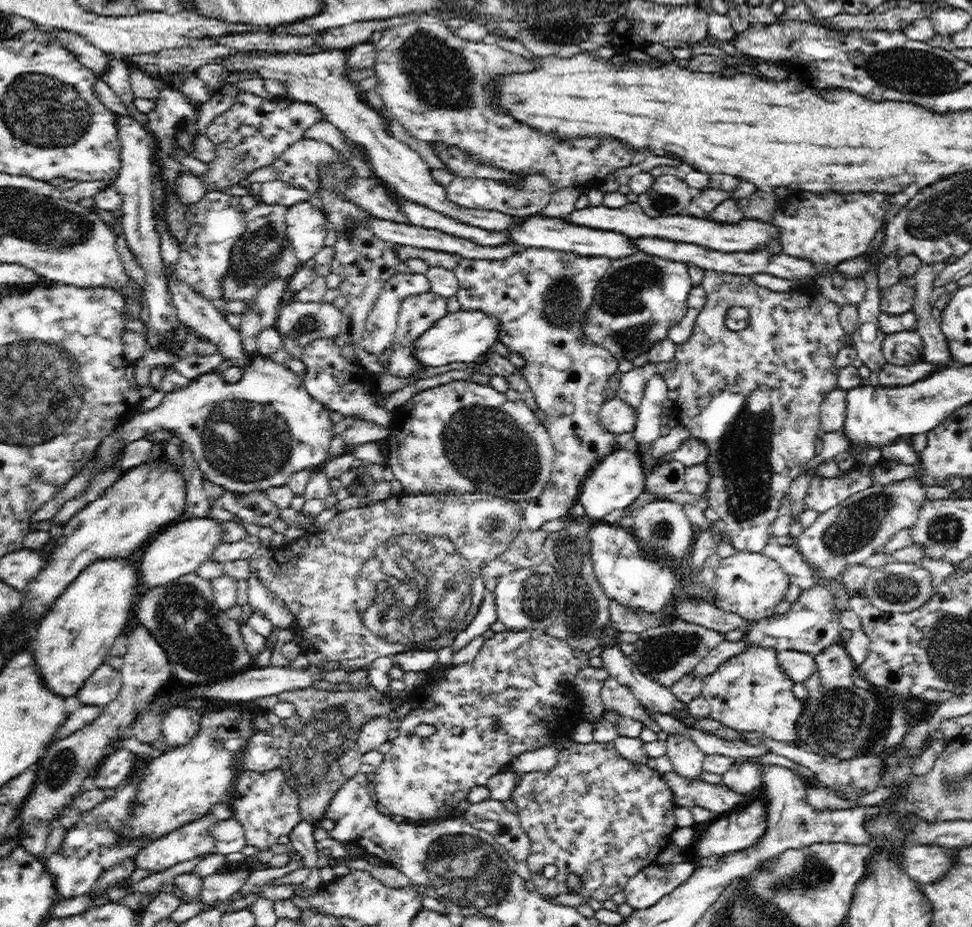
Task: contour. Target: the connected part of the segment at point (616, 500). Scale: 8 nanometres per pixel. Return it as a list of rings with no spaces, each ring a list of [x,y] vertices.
[[[622,448],[614,450],[591,469],[588,477],[582,482],[582,489],[578,504],[586,509],[586,516],[592,520],[602,520],[606,514],[614,510],[626,509],[640,494],[645,492],[645,480],[649,468],[645,466],[641,455]]]

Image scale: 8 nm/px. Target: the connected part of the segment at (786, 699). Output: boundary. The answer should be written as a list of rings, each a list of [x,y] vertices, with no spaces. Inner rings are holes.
[[[748,648],[737,657],[730,658],[724,664],[718,666],[710,676],[703,677],[703,689],[701,696],[710,703],[710,716],[718,722],[739,731],[760,732],[766,738],[778,742],[799,741],[799,718],[805,703],[796,698],[792,692],[794,681],[783,673],[777,661],[777,651],[770,648]]]

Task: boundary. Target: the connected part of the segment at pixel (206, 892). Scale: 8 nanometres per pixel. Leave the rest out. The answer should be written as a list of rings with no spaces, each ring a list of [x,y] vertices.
[[[239,869],[237,871],[225,870],[224,872],[218,871],[205,876],[198,900],[207,902],[212,906],[214,906],[218,900],[220,900],[220,902],[227,900],[246,884],[246,880],[250,878],[251,872],[252,871],[248,869]]]

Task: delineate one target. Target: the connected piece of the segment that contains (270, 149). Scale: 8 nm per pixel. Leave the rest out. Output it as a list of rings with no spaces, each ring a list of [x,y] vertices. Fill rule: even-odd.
[[[240,91],[230,109],[207,126],[206,135],[216,146],[216,159],[208,164],[208,172],[198,177],[210,192],[243,185],[254,170],[271,166],[308,128],[325,119],[326,114],[316,105],[285,98],[270,101]]]

